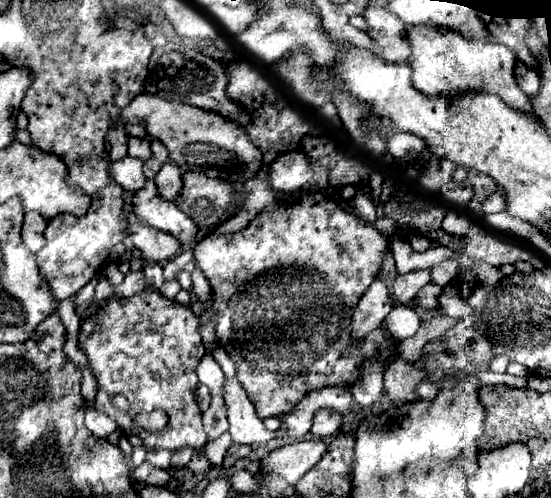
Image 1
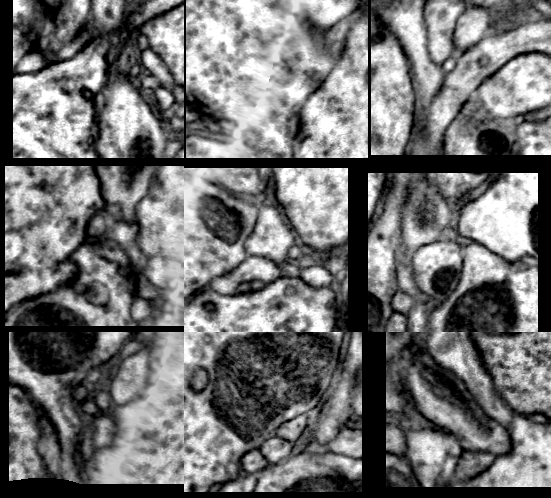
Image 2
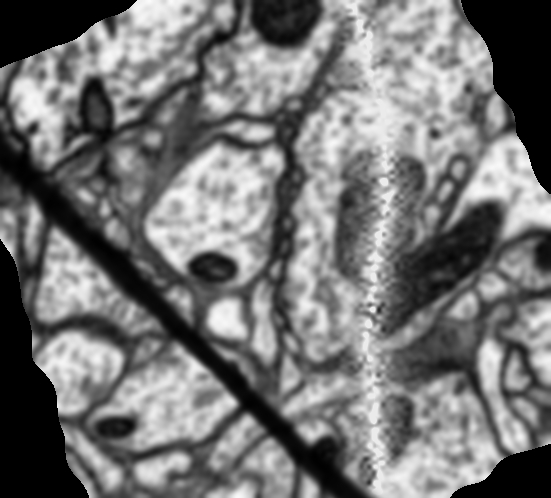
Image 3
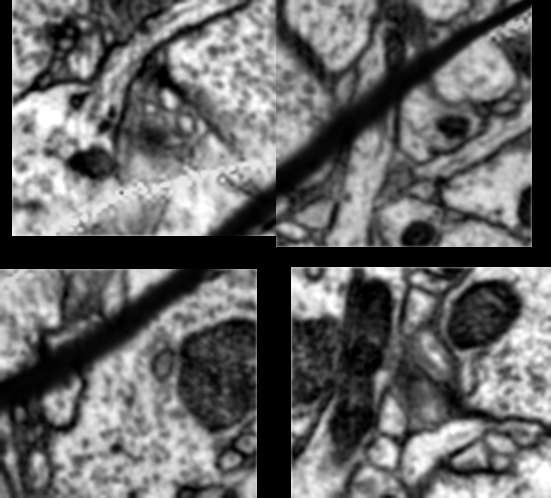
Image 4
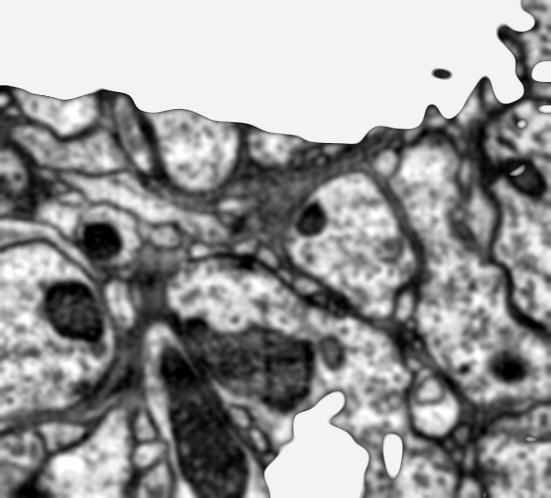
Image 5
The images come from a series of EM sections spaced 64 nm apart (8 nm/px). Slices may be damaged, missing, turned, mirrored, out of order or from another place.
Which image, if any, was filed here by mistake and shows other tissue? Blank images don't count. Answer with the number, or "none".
1

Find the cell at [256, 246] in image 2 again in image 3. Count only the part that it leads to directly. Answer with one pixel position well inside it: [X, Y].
[225, 317]

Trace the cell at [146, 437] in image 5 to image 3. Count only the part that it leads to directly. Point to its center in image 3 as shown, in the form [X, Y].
[468, 306]

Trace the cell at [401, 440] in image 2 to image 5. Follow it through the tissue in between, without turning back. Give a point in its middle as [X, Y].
[146, 454]

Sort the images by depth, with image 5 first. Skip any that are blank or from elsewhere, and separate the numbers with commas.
5, 3, 4, 2

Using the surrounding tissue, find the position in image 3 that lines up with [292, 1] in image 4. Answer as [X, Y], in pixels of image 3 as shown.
[48, 349]

